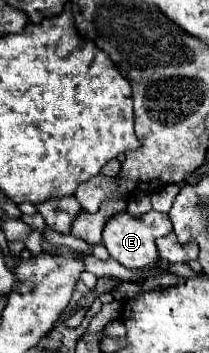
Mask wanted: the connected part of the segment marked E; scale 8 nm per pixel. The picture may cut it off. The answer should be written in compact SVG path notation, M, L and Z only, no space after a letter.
M149 211L141 217L131 217L129 213L119 213L115 215L113 219L109 219L105 231L103 231L103 243L109 251L109 255L119 261L123 267L127 269L145 269L145 267L153 267L157 265L157 245L155 241L159 237L165 237L169 235L173 229L171 229L171 221L167 217L167 213L159 213L159 211Z

